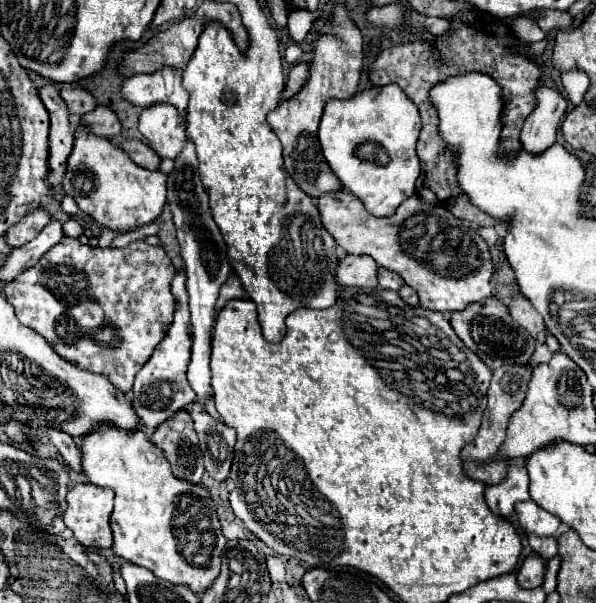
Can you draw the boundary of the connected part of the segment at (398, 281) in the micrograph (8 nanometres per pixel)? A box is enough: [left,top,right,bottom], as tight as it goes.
[379,268,405,292]

